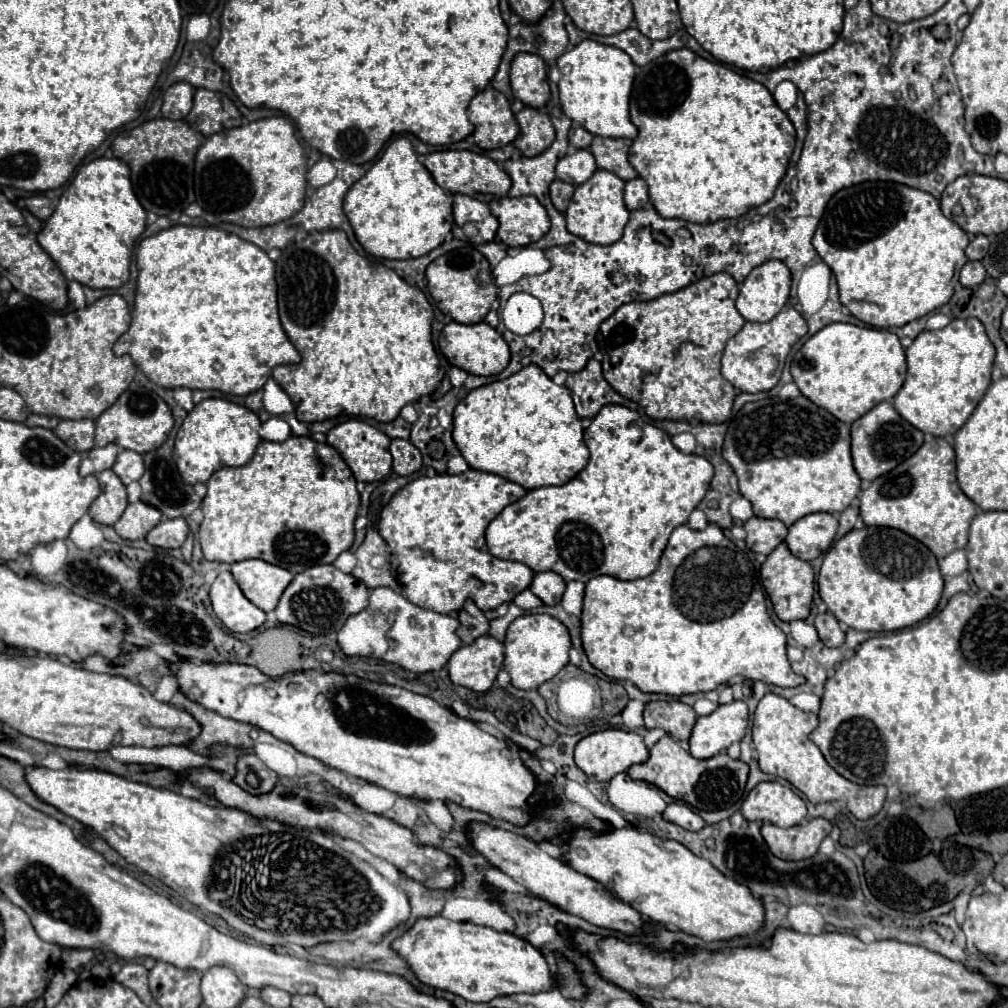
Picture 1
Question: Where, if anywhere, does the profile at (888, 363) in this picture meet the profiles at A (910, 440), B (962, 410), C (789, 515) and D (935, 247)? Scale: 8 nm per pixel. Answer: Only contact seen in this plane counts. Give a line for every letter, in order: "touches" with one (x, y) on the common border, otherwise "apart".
A: touches (869, 409)
B: touches (905, 375)
C: touches (825, 409)
D: touches (878, 328)

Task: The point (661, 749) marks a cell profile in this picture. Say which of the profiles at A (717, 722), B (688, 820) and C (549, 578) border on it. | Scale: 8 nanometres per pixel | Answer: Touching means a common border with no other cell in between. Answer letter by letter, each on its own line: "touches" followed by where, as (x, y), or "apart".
A: touches (706, 758)
B: touches (684, 803)
C: apart

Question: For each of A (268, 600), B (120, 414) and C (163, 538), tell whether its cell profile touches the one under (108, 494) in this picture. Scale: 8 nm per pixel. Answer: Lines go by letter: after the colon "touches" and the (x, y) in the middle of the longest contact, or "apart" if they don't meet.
A: apart
B: apart
C: apart

